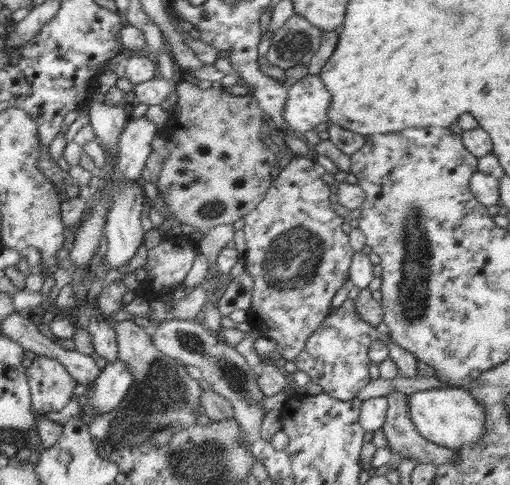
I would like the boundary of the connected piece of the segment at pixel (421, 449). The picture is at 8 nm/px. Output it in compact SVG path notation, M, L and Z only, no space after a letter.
M398 390L391 392L387 398L388 410L384 424L381 426L387 438L387 448L392 453L390 463L398 466L402 463L400 455L410 456L410 460L417 464L440 463L451 464L458 460L458 452L454 449L438 446L426 440L414 426L409 417L408 394Z

